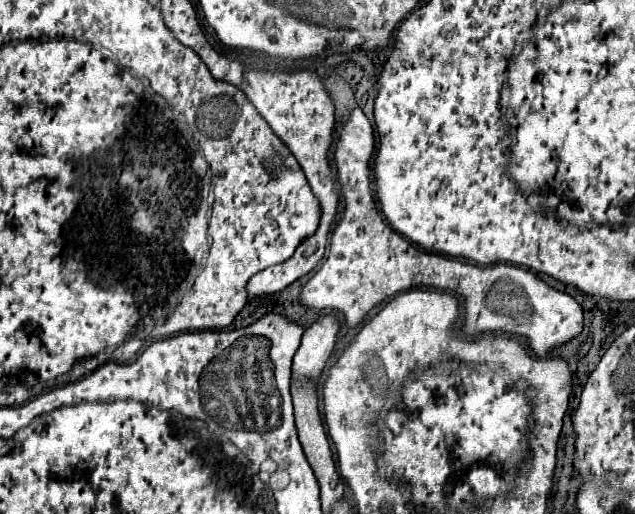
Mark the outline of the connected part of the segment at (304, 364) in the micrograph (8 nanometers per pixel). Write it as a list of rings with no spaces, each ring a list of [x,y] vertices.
[[[321,315],[311,323],[301,339],[301,347],[293,357],[293,377],[319,379],[339,333],[339,319],[335,315]]]

